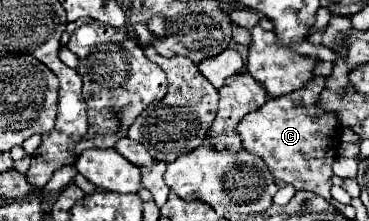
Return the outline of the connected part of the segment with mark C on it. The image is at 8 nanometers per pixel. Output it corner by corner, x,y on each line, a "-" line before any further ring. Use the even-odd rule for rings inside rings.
319,75
307,83
307,87
293,91
291,95
269,99
259,111
245,115
243,123
239,123
239,135
243,139
243,147
265,161
277,187
293,185
297,191
311,191
329,201
329,191
333,187
331,165
337,159
335,131
339,127
339,119
335,113
317,107
323,89
325,77

